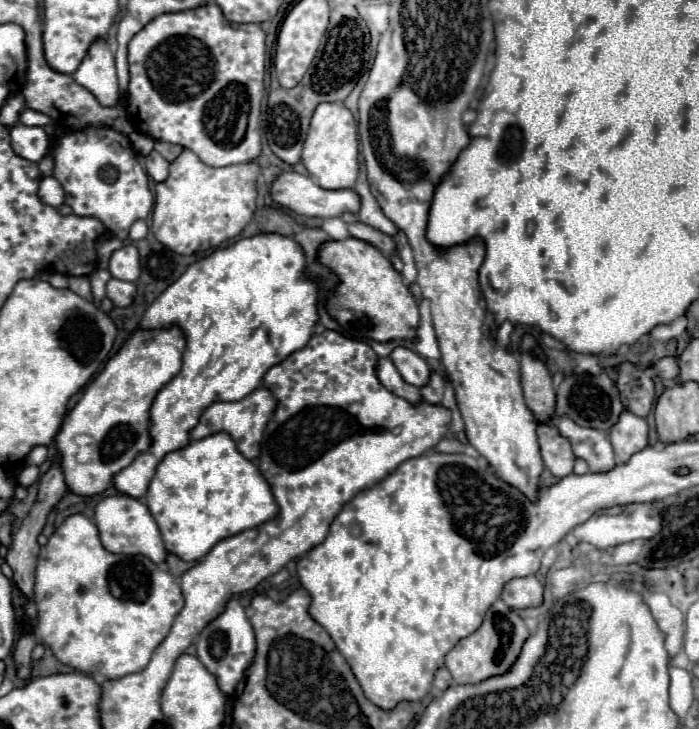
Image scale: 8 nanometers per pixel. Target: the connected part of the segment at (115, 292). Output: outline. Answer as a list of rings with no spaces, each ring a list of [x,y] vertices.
[[[110,278],[110,282],[106,284],[106,296],[116,306],[128,306],[132,302],[134,294],[136,294],[136,286],[132,282],[124,282],[124,280]]]

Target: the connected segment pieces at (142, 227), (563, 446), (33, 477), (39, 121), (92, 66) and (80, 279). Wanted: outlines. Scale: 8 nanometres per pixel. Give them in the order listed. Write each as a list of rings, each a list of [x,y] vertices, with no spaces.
[[[136,220],[136,222],[130,226],[128,238],[130,238],[130,240],[142,240],[142,238],[146,236],[146,232],[148,232],[146,222],[144,222],[144,220]]]
[[[554,416],[548,422],[540,422],[538,424],[538,442],[540,442],[540,452],[542,452],[542,460],[546,464],[546,468],[556,476],[568,476],[574,468],[574,452],[570,446],[570,440],[560,436],[556,424],[554,424]]]
[[[26,466],[26,468],[18,474],[18,482],[24,484],[24,486],[32,486],[38,478],[40,478],[40,468],[38,468],[38,466]]]
[[[26,108],[26,110],[22,112],[22,116],[20,116],[20,122],[26,124],[26,126],[46,126],[46,124],[50,124],[52,120],[50,120],[50,116],[46,116],[46,114],[38,112],[38,110]]]
[[[106,40],[92,42],[86,58],[72,74],[72,78],[80,86],[88,88],[100,100],[100,104],[114,106],[120,98],[116,68],[114,68],[114,52]]]
[[[70,276],[68,280],[70,280],[70,286],[68,286],[68,288],[70,288],[72,292],[76,292],[78,296],[82,296],[82,298],[86,298],[86,300],[90,300],[90,302],[94,300],[88,276]]]

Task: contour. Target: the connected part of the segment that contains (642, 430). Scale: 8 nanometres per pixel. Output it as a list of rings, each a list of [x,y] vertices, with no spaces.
[[[624,410],[618,422],[610,428],[610,442],[614,446],[616,460],[626,462],[634,452],[648,444],[648,424],[644,418]]]

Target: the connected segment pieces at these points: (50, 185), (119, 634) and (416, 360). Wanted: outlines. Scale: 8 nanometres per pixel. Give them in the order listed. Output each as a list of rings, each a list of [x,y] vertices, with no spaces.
[[[46,176],[46,178],[42,180],[38,194],[40,194],[40,198],[42,198],[46,204],[50,204],[50,206],[54,206],[54,208],[58,208],[58,206],[64,204],[62,186],[60,186],[58,180],[54,180],[52,176]]]
[[[84,514],[66,518],[50,536],[48,544],[40,548],[34,598],[38,606],[38,640],[50,646],[62,664],[106,680],[140,672],[150,662],[154,648],[168,636],[170,624],[184,604],[180,584],[170,572],[158,568],[146,556],[122,556],[102,548],[96,524]]]
[[[396,346],[390,354],[396,370],[400,372],[400,376],[414,386],[424,386],[430,378],[430,368],[426,364],[426,360],[422,356],[418,356],[416,352],[412,352],[410,348],[404,346]]]

